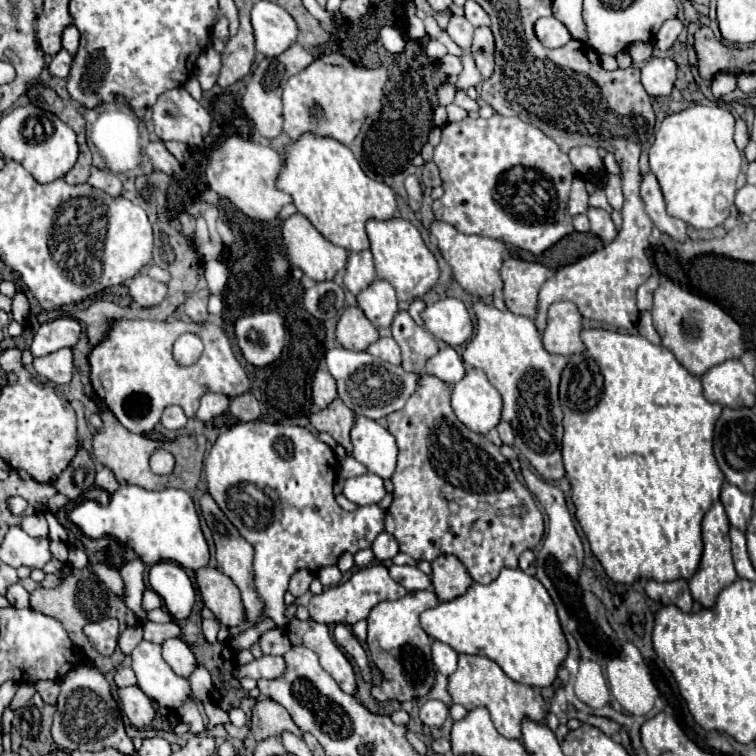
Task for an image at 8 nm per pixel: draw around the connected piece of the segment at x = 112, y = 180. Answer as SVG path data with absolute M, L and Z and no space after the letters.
M92 168L92 174L88 178L88 184L94 186L94 188L98 188L98 190L108 192L110 196L120 196L120 192L122 192L120 178L114 172L110 172L110 170Z

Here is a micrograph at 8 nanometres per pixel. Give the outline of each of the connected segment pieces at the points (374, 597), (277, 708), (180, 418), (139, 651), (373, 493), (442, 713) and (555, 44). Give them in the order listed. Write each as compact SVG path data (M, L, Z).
M372 564L366 568L360 568L358 572L352 574L350 580L338 584L338 586L330 586L326 588L322 594L312 596L308 610L310 610L310 618L322 624L356 624L358 620L366 620L370 610L380 602L380 600L398 600L406 594L406 590L394 582L388 574L388 568L384 564Z
M262 698L254 704L252 718L250 718L250 730L252 730L256 740L262 740L262 738L272 736L272 734L280 734L284 730L300 736L300 730L292 722L286 708L270 698Z
M168 406L162 414L162 424L168 428L168 430L178 430L186 424L186 414L180 406Z
M142 640L130 656L138 688L158 706L178 708L190 696L190 682L172 672L158 644Z
M364 474L356 478L348 478L344 484L344 496L358 506L378 504L384 498L386 490L382 484L382 478L376 474Z
M426 700L426 702L420 706L418 716L420 716L422 724L442 728L442 724L444 724L444 720L446 720L446 716L448 716L448 706L442 704L440 700Z
M548 16L548 18L540 18L536 20L536 38L546 46L546 48L560 48L564 46L568 40L572 40L568 28L556 20L554 16Z

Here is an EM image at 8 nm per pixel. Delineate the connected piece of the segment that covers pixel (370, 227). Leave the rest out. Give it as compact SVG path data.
M398 216L390 220L368 220L366 234L370 238L370 252L374 254L376 276L388 280L394 286L398 300L412 302L416 298L422 298L438 282L438 264L412 222Z

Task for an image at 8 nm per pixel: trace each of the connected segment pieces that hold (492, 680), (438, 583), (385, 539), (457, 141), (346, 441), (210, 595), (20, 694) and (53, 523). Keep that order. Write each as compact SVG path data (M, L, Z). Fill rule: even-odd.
M468 654L458 656L458 668L456 672L452 672L452 676L448 676L448 694L452 696L452 702L462 704L466 710L472 710L478 706L488 708L496 730L506 738L522 736L524 716L536 722L544 722L544 716L546 716L544 700L536 688L510 680L494 660L484 656L468 656Z
M438 556L432 562L432 588L440 600L454 600L456 596L462 596L468 586L472 584L472 578L464 564L456 556Z
M382 532L382 534L376 536L376 540L372 544L372 550L374 550L374 556L378 560L390 560L390 558L394 558L398 554L398 542L396 542L396 538L392 534Z
M494 114L488 120L484 120L484 118L476 118L476 120L474 118L464 118L460 122L448 124L442 132L440 144L434 148L434 162L440 170L442 188L444 188L444 196L440 200L434 200L434 204L432 204L434 218L440 220L440 222L446 222L446 224L452 224L462 234L486 236L486 238L494 238L494 240L500 240L500 242L510 244L510 246L518 246L518 248L528 250L532 254L542 254L546 248L556 244L560 238L574 232L572 216L568 214L566 204L568 204L570 184L576 176L576 170L572 168L572 164L568 160L568 154L564 154L552 138L548 138L544 132L540 132L536 126L532 126L528 122L522 122L520 118L508 118L508 116ZM514 166L536 168L538 172L544 172L544 176L548 176L552 180L554 190L556 190L556 206L554 206L554 212L548 212L548 218L544 222L530 224L524 218L518 218L516 214L510 214L506 210L504 202L500 200L500 196L498 196L500 180L504 178L504 174L508 174L508 168L514 168Z
M332 400L322 410L316 410L310 414L310 424L318 432L328 432L338 444L342 444L348 454L352 452L352 442L350 442L350 428L354 424L354 412L340 400Z
M204 566L196 570L196 584L204 606L208 606L214 616L224 626L238 626L244 622L244 606L236 584L224 576L224 572Z
M20 684L18 686L18 692L16 692L16 696L12 698L12 702L10 702L10 706L12 706L12 710L16 710L16 708L22 708L28 700L30 700L30 696L36 692L36 688L32 686L32 684Z
M46 512L46 520L48 520L48 524L50 524L50 540L58 540L58 542L66 542L68 540L68 534L66 534L66 530L64 530L64 526L50 514L50 512Z

